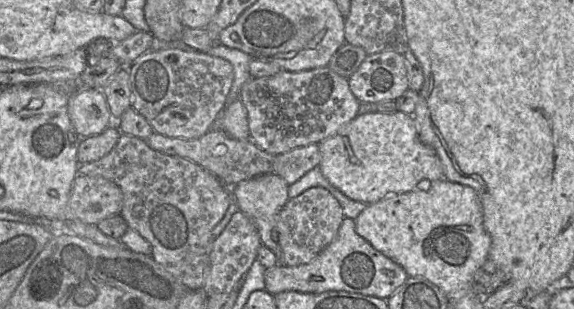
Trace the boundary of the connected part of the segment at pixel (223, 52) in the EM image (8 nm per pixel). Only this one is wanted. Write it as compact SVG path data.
M216 43L208 49L206 53L211 56L226 59L233 66L234 81L226 99L226 106L240 99L240 92L243 84L251 78L249 65L254 59L241 50L226 47L221 43Z

